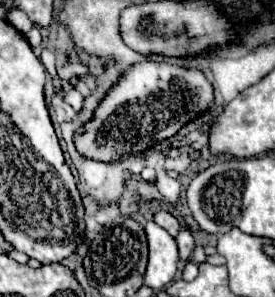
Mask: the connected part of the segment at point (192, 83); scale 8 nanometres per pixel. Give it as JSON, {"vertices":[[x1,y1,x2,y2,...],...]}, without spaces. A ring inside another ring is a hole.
{"vertices":[[141,62,125,72,125,78,115,84,95,112,93,122,85,126,85,134,75,138,77,150,93,160,111,160,119,154,141,152,201,114,213,100,213,88,199,70,185,70,173,64]]}

